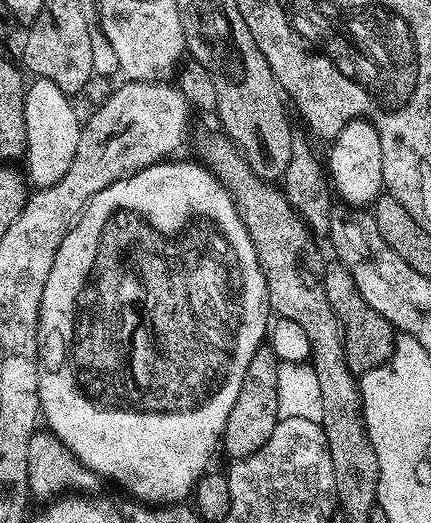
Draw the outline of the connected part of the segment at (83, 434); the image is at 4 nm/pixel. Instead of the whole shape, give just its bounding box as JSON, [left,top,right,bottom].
[37,159,271,505]

